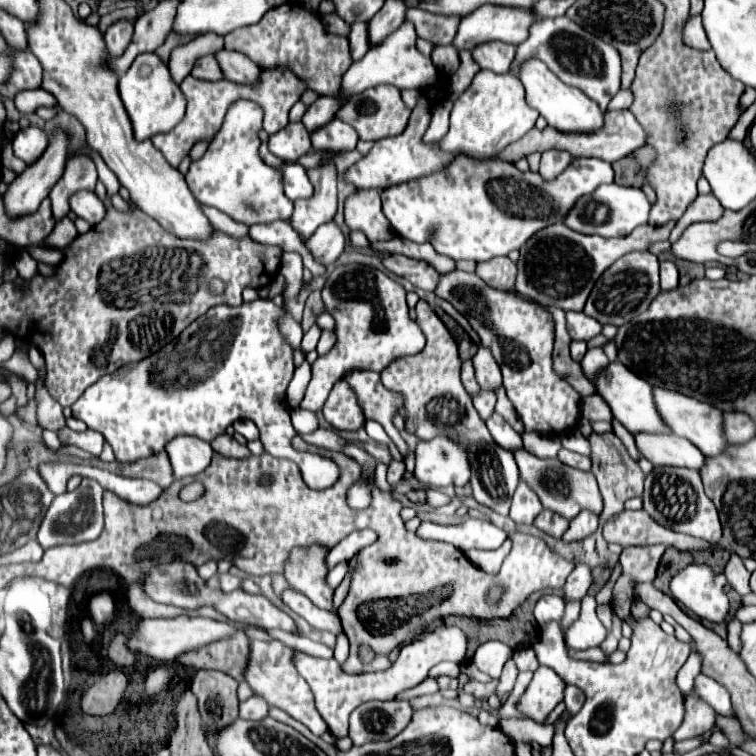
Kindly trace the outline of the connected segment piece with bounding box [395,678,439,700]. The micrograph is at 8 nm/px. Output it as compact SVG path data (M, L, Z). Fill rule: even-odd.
M425 678L421 684L417 684L417 686L413 686L413 688L407 688L407 690L403 690L403 692L399 692L399 694L395 696L395 700L411 700L411 698L415 698L415 696L435 694L437 690L439 690L437 682L435 682L433 678Z

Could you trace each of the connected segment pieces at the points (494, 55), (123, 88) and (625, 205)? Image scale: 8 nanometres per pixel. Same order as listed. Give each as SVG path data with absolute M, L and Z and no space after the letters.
M485 42L481 46L475 46L471 54L481 70L505 74L509 72L511 62L515 58L515 46L505 42Z
M145 52L135 58L131 68L119 78L119 92L123 92L123 104L133 122L137 140L147 140L159 132L169 132L181 122L187 108L185 96L173 82L167 64L153 52Z
M605 184L605 186L599 186L597 190L593 190L593 194L581 196L573 204L573 210L569 210L569 214L565 216L563 224L581 234L599 234L605 238L627 236L633 232L633 228L637 228L649 220L649 210L651 210L651 204L639 188Z

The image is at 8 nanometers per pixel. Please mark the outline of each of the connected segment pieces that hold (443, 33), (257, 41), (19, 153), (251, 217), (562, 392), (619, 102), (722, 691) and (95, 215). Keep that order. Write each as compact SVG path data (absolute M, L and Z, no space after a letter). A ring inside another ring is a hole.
M409 8L405 20L413 22L419 38L429 40L433 44L451 44L453 34L457 34L457 26L459 26L457 16L437 16L431 12L423 12L419 8Z
M297 2L281 4L269 12L265 18L253 26L243 26L225 36L227 48L247 54L257 66L289 66L299 78L307 80L307 86L317 94L337 94L341 86L341 76L351 66L349 42L329 34L319 16Z
M29 126L25 130L19 130L13 138L13 152L17 158L21 158L25 164L33 164L41 154L45 152L45 146L49 144L47 134L41 128Z
M233 102L205 156L197 162L191 162L185 176L189 190L201 204L213 206L247 226L289 220L293 214L293 202L285 198L285 192L281 190L281 170L267 166L259 156L261 122L263 110L257 108L255 102Z
M457 268L453 272L439 274L435 294L451 302L453 308L469 320L473 330L479 334L481 344L491 350L503 372L507 396L513 402L525 432L559 434L577 426L581 396L553 372L551 352L555 324L547 308L533 300L525 300L515 290L493 290L493 286L481 282L475 272L463 272Z
M619 90L619 94L613 96L607 110L625 110L633 104L633 92L631 90Z
M697 674L695 676L695 684L693 684L693 690L697 692L697 696L701 700L705 700L715 712L723 714L723 716L729 716L733 712L733 706L731 706L731 698L729 698L729 692L723 684L719 684L717 680L705 676L705 674Z
M81 190L75 196L71 196L71 210L79 218L87 220L91 226L99 224L103 220L103 216L105 216L103 202L97 198L95 192L87 192L87 190Z

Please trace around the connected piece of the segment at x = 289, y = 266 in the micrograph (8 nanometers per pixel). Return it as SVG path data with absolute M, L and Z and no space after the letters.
M285 252L283 260L281 260L279 274L285 276L285 280L287 280L287 288L285 288L283 298L289 300L303 286L303 260L301 260L301 256L297 252Z

